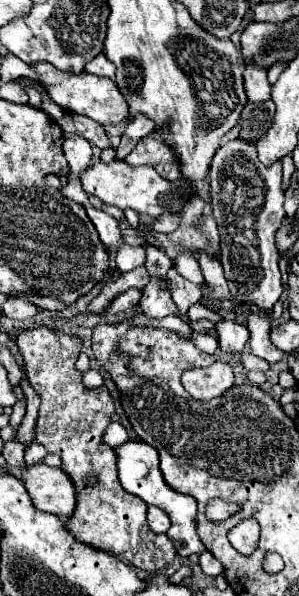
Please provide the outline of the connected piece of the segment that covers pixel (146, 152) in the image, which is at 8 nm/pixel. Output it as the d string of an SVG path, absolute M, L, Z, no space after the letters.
M152 133L152 135L140 139L138 145L134 147L134 151L124 161L132 167L138 167L138 165L154 167L164 179L176 181L180 177L180 165L176 163L176 155L172 153L172 149L168 149L164 139L160 139L160 137L162 135Z

